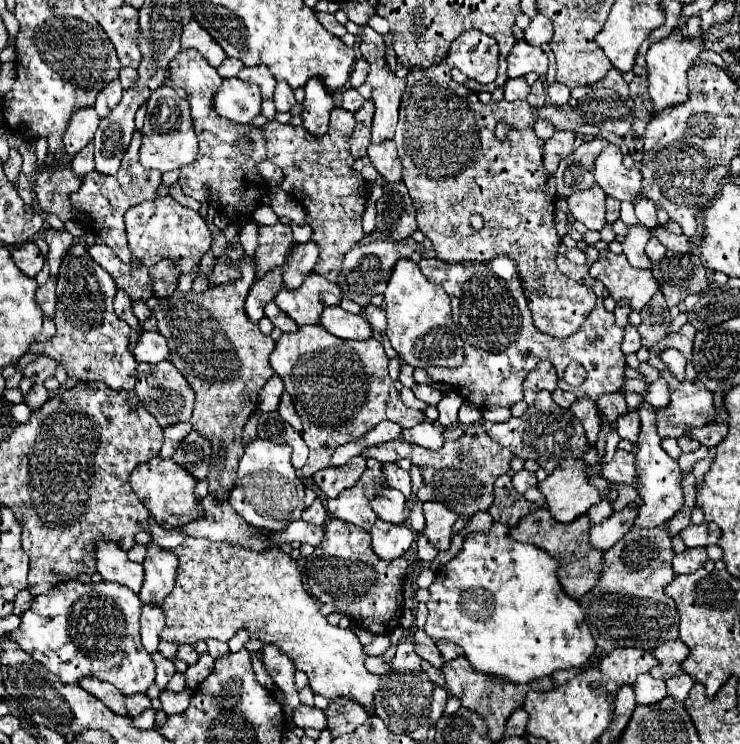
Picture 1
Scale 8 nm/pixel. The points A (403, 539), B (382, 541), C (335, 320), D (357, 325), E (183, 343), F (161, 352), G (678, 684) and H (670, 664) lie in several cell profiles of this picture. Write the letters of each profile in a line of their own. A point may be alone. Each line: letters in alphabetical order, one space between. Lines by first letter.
A B
C D
E
F
G
H

